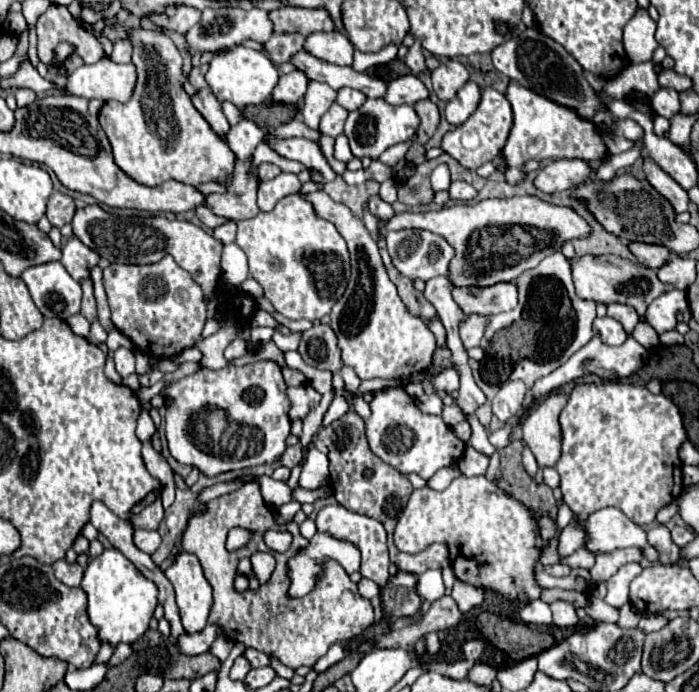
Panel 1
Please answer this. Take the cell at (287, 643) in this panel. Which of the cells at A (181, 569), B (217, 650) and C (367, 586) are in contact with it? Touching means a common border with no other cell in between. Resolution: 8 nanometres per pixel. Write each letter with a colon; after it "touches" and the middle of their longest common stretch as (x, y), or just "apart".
A: touches (205, 578)
B: touches (228, 638)
C: touches (361, 593)

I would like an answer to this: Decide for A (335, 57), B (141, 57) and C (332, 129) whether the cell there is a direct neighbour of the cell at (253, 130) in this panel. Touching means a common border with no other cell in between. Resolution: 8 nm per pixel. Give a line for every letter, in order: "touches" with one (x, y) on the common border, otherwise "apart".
A: apart
B: touches (230, 149)
C: apart

